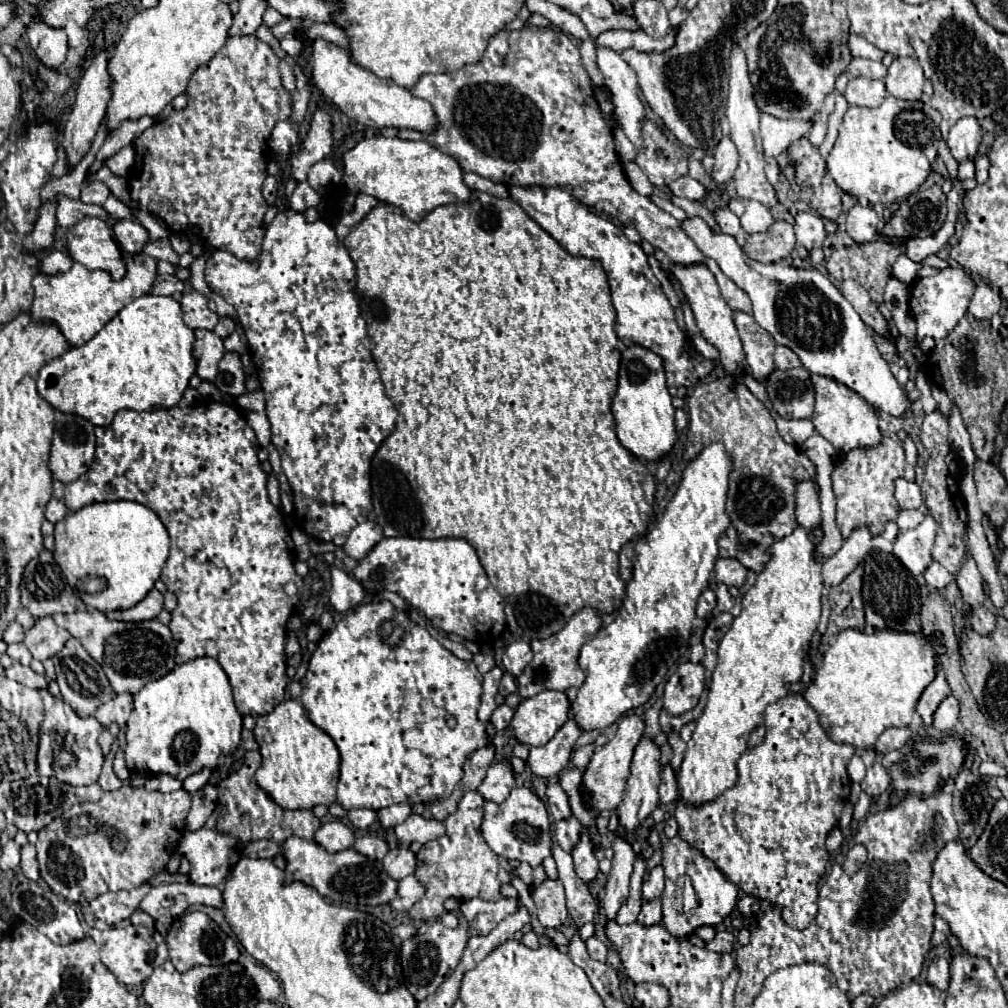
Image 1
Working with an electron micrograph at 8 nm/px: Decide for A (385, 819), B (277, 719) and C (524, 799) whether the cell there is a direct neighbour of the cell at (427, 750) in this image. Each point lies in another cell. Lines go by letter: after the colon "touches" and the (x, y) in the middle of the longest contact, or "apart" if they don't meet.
A: touches (394, 804)
B: touches (330, 738)
C: apart

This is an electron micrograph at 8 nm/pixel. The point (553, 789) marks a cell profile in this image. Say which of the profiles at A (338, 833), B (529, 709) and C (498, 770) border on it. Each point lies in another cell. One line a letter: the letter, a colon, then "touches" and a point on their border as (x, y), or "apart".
A: apart
B: apart
C: apart

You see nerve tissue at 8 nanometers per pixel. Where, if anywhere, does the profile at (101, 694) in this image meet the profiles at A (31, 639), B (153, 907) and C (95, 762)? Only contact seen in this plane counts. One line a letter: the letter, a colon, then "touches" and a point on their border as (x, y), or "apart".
A: touches (62, 647)
B: apart
C: touches (74, 711)

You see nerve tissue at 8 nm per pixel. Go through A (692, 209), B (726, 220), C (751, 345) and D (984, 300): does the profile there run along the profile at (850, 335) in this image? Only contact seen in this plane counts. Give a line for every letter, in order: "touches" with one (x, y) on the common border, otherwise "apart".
A: touches (705, 221)
B: touches (729, 234)
C: touches (764, 328)
D: apart

